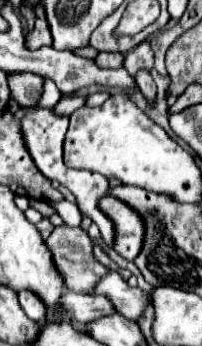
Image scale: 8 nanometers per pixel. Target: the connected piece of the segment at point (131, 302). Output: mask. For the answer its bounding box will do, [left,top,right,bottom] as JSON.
[91,269,145,319]

